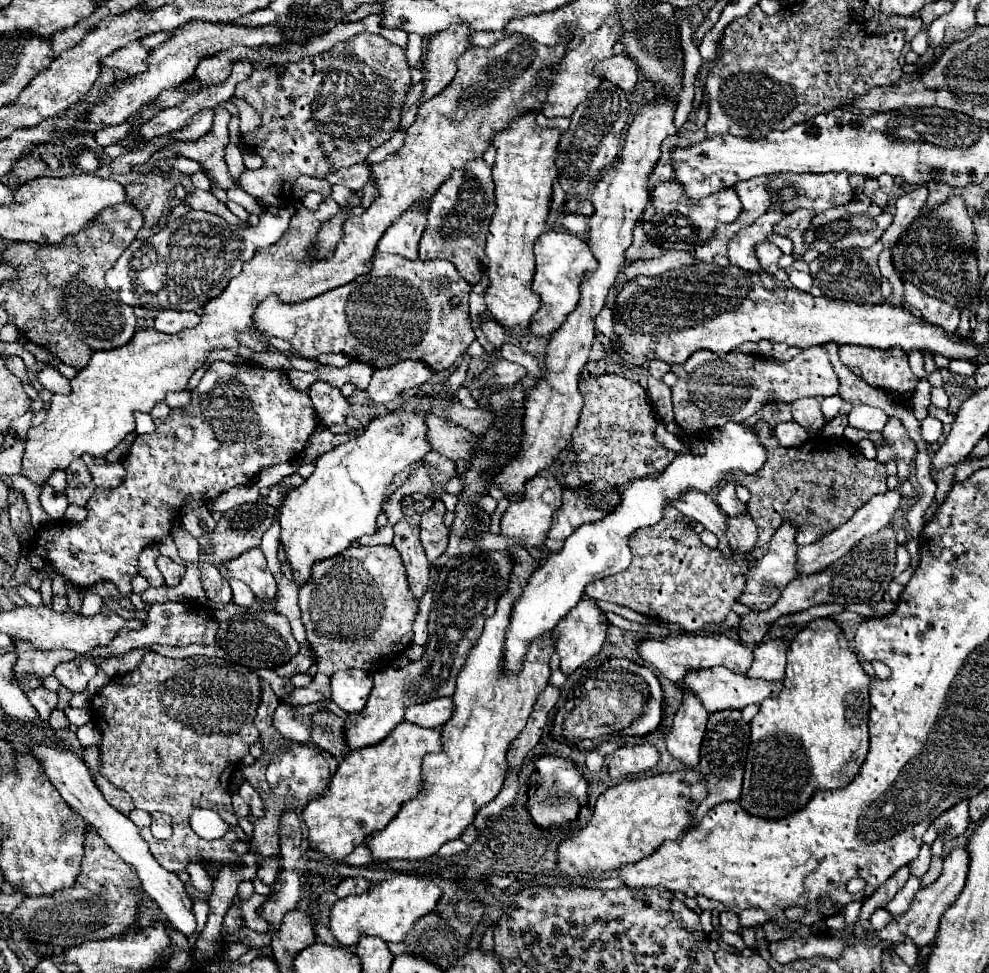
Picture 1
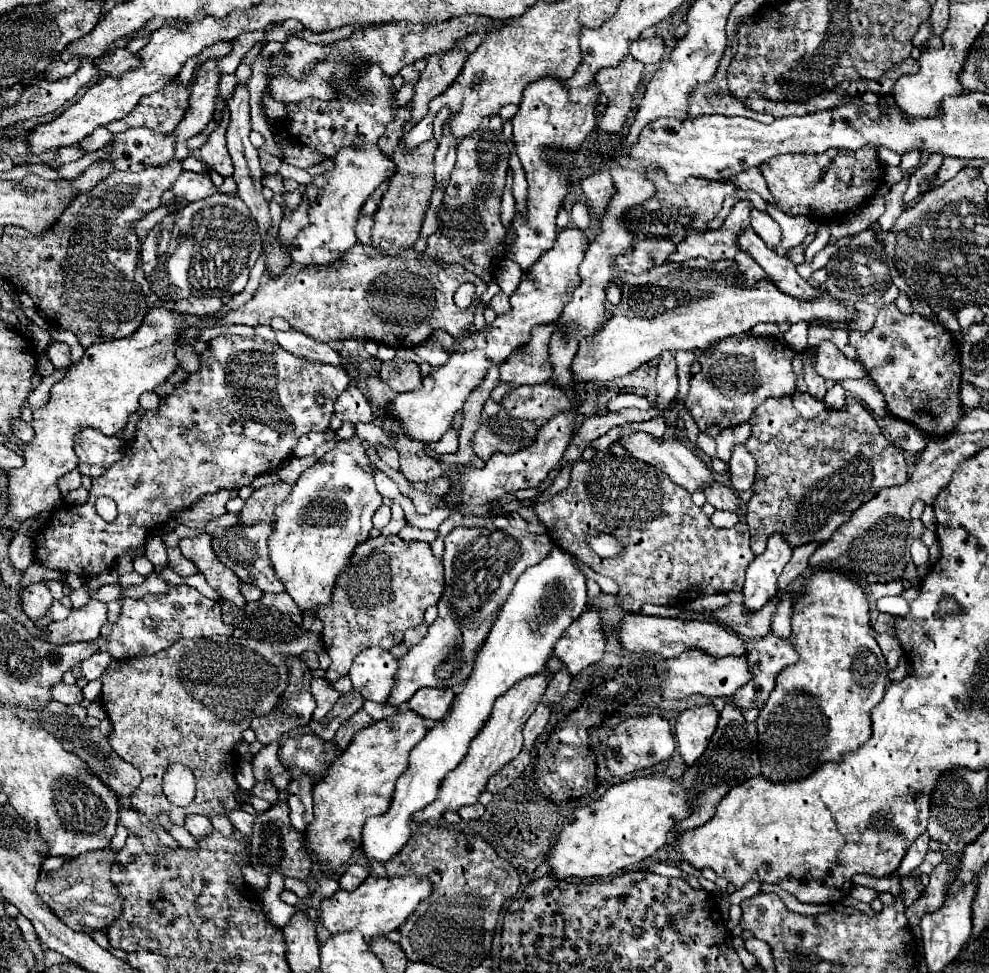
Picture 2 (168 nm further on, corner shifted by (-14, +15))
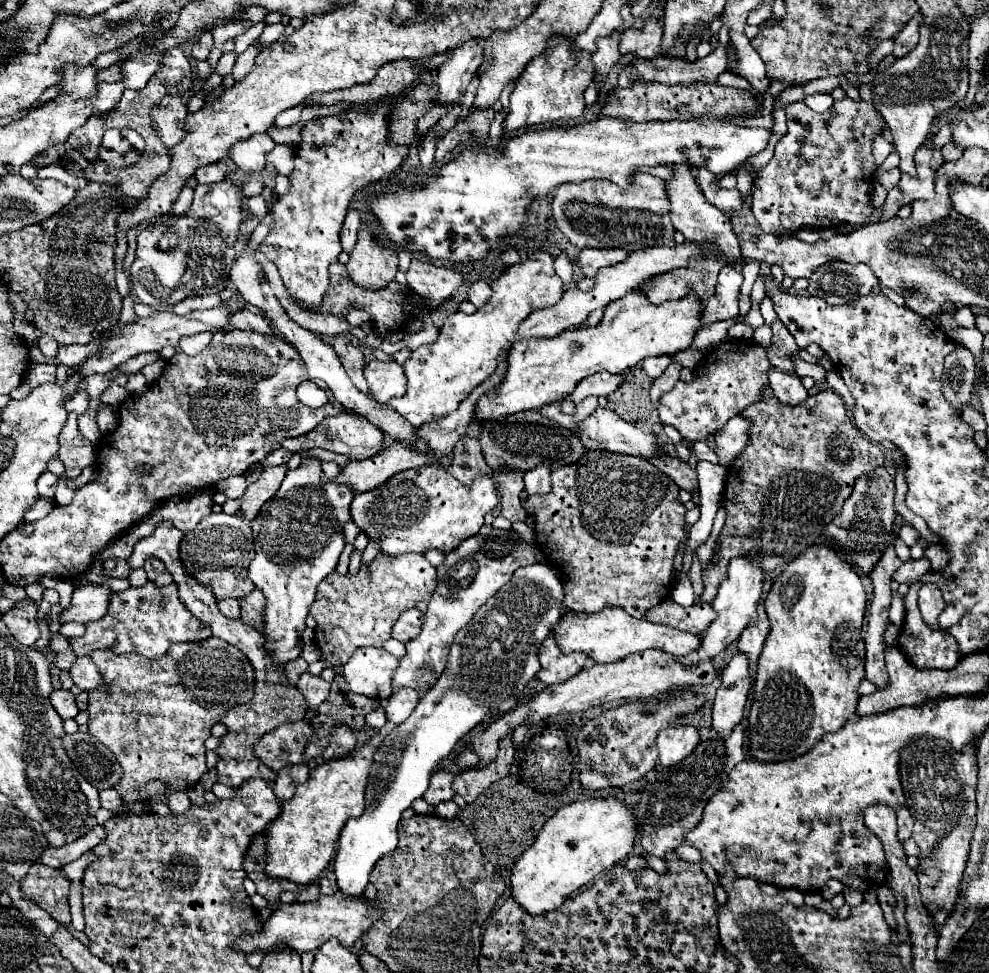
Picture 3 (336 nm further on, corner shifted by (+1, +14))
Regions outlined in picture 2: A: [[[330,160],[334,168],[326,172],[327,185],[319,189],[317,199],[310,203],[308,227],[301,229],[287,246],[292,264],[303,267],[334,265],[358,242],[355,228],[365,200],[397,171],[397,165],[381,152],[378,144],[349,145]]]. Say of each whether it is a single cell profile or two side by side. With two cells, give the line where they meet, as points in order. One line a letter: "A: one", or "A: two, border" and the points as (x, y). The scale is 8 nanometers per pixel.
A: one

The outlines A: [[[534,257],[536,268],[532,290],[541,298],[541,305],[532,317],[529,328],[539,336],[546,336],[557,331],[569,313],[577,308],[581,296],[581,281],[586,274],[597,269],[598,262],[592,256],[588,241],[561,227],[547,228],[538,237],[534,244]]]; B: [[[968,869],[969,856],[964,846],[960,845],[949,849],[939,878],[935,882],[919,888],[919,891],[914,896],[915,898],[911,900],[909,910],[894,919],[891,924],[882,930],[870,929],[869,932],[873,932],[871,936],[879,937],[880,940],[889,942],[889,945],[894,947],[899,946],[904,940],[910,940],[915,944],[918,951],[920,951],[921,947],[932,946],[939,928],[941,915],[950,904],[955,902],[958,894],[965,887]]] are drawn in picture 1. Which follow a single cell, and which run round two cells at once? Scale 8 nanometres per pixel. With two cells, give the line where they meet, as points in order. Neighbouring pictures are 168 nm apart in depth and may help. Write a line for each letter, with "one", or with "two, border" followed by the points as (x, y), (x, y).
A: one
B: one

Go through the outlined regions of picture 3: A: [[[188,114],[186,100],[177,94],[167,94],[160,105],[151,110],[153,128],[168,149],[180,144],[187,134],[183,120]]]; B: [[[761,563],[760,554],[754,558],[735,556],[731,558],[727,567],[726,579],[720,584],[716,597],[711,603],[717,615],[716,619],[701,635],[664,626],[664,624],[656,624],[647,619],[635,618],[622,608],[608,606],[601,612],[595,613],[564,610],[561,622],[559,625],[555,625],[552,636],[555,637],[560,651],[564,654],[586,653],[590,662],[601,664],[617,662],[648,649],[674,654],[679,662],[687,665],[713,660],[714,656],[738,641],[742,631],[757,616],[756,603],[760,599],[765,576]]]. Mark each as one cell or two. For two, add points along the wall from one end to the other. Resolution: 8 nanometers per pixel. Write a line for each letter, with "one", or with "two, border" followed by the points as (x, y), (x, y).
A: one
B: two, border (700, 635), (701, 642), (699, 646), (679, 659)

